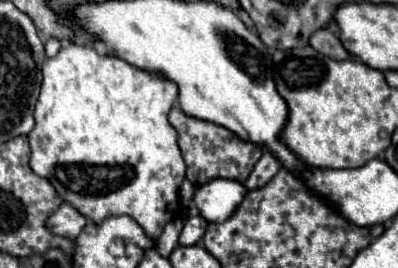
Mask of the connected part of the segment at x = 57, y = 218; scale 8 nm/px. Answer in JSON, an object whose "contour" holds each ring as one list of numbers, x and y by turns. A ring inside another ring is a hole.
{"contour":[[61,203,61,207,47,219,49,229,55,235,67,237,67,239,77,239,77,235,83,231,87,219,69,203]]}

